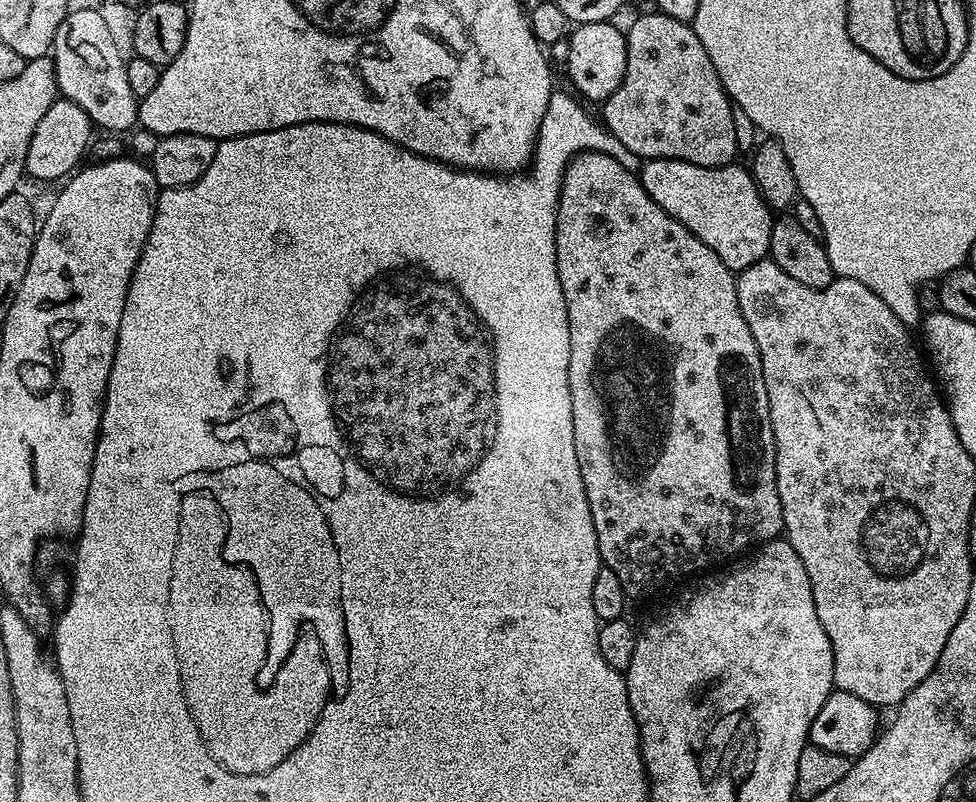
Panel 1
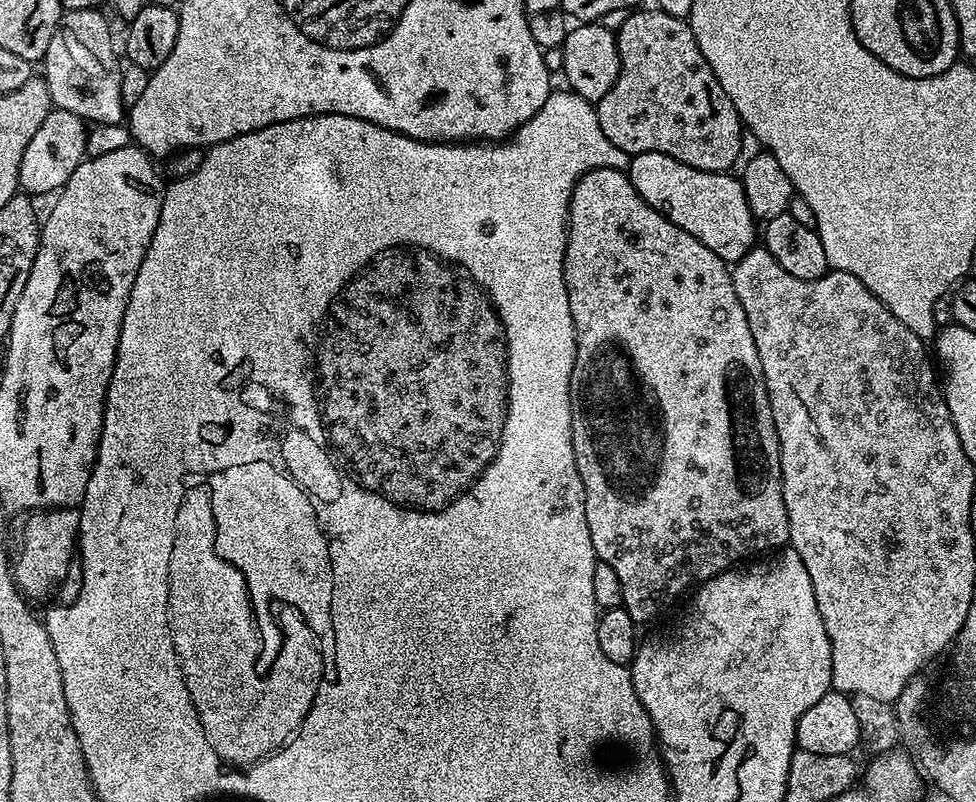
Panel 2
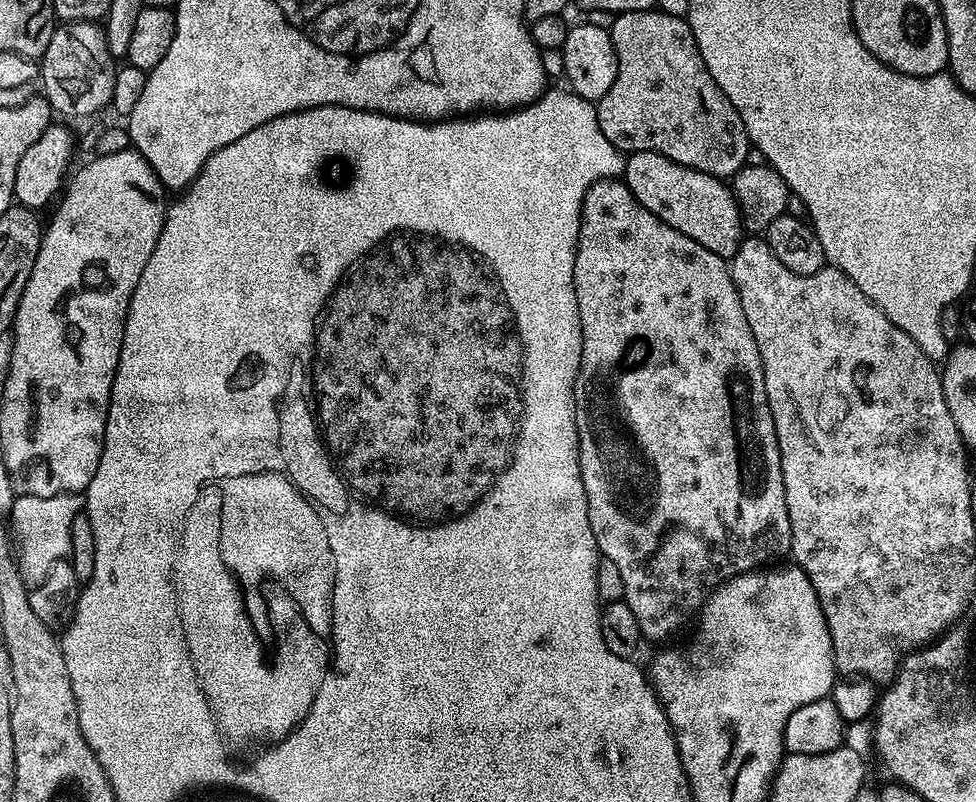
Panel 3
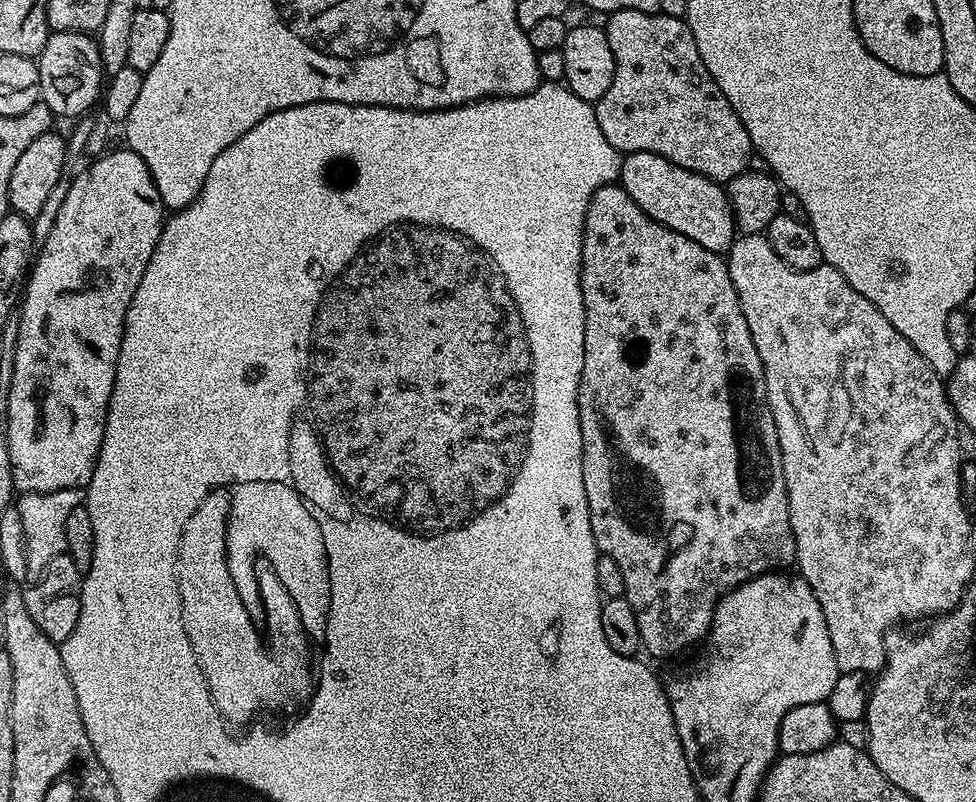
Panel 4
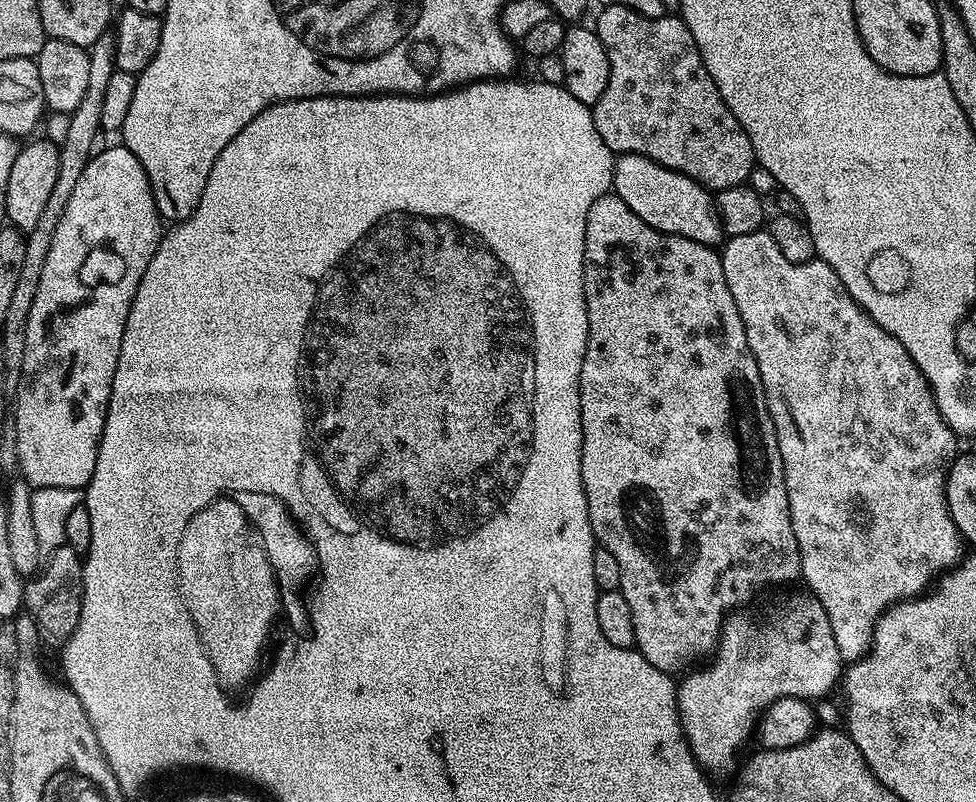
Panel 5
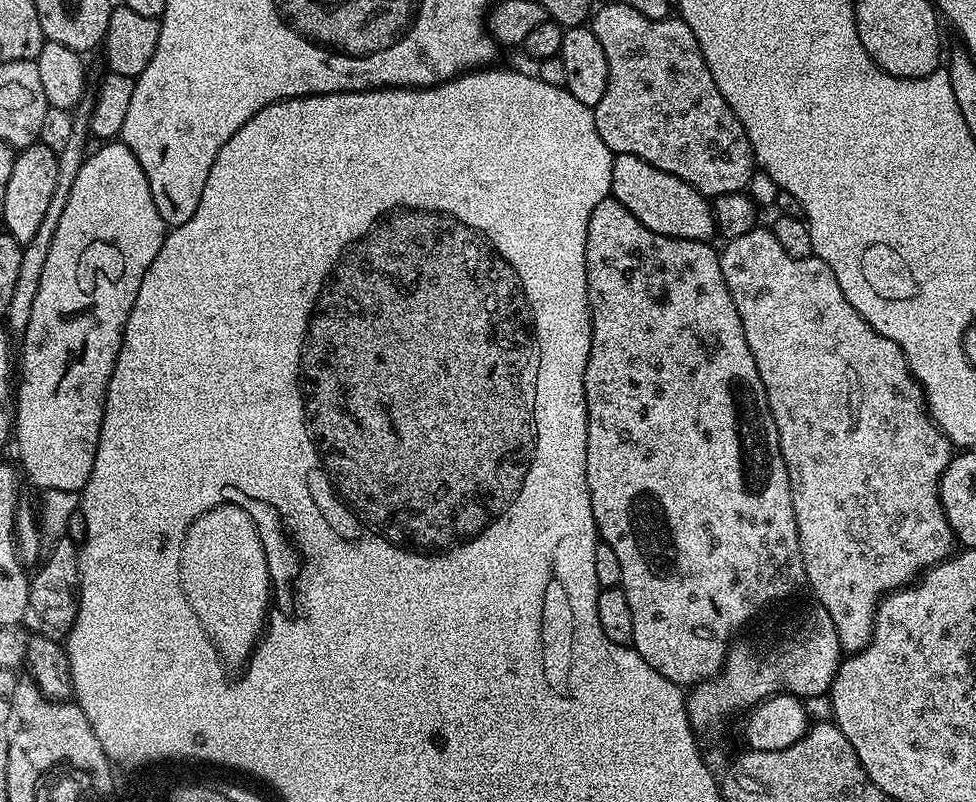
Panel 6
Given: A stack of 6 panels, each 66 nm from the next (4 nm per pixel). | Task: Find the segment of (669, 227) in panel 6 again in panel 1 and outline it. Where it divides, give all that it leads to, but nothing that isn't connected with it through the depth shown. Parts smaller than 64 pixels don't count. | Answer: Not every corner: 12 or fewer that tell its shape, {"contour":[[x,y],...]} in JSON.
{"contour":[[649,160],[670,218],[733,274],[768,256],[773,209],[751,171]]}

